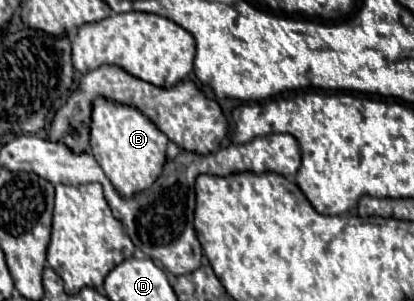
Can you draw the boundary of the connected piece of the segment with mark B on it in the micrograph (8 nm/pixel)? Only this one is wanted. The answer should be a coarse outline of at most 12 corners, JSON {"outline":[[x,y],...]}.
{"outline":[[92,101],[92,155],[120,195],[148,189],[168,137],[136,107]]}

